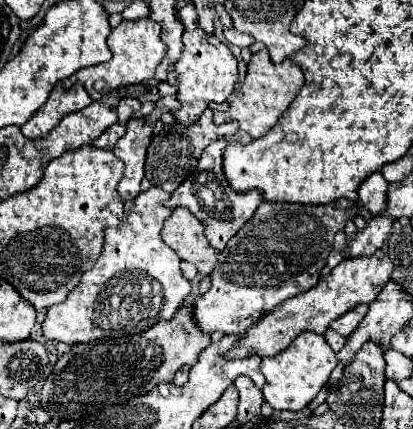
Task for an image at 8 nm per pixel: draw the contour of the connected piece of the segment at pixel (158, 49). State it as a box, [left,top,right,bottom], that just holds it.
[63,18,167,100]

